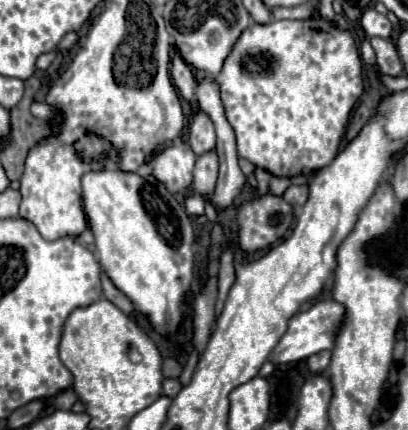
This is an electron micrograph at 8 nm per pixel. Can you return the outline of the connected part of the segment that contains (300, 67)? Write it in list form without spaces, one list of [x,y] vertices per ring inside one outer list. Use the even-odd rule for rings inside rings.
[[[321,16],[307,20],[271,20],[267,24],[251,24],[243,30],[215,82],[219,84],[225,118],[237,138],[239,156],[273,176],[293,178],[299,174],[309,176],[329,166],[337,156],[349,114],[363,94],[363,64],[351,32]]]

